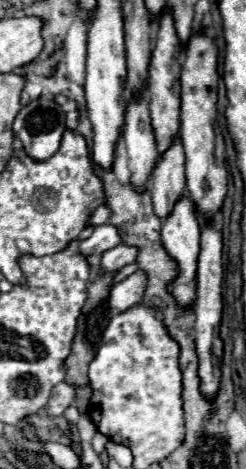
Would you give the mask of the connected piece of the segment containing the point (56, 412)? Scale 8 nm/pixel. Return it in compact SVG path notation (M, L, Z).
M59 382L53 392L51 392L51 400L47 404L47 410L49 410L49 416L61 416L75 400L75 384L69 384L69 382Z

